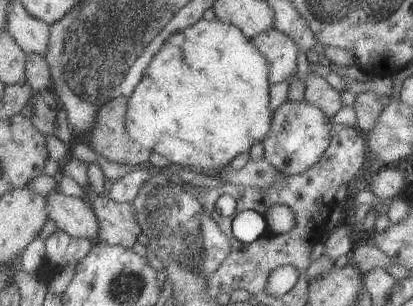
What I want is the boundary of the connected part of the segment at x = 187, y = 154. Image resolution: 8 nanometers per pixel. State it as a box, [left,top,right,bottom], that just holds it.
[124,19,272,174]

